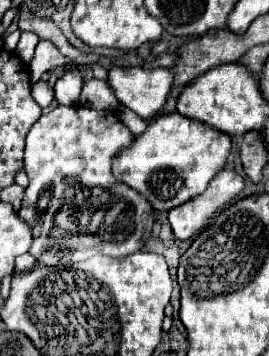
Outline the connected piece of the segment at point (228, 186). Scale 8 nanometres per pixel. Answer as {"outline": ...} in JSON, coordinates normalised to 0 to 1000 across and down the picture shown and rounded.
{"outline":[[[814,480],[799,503],[777,514],[770,537],[755,548],[732,548],[725,559],[643,581],[628,593],[628,632],[658,671],[710,671],[717,660],[747,654],[792,604],[859,570],[911,525],[903,497],[881,480]]]}

